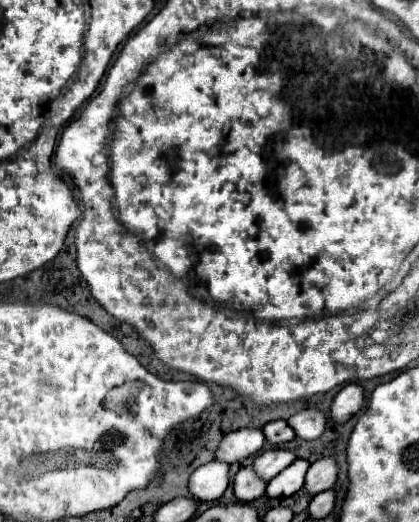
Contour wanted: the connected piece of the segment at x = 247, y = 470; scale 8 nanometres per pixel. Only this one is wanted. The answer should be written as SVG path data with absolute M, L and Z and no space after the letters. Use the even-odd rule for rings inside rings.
M242 467L234 477L234 495L242 503L250 503L262 497L264 491L266 491L266 481L260 481L260 477L256 477L252 467Z

